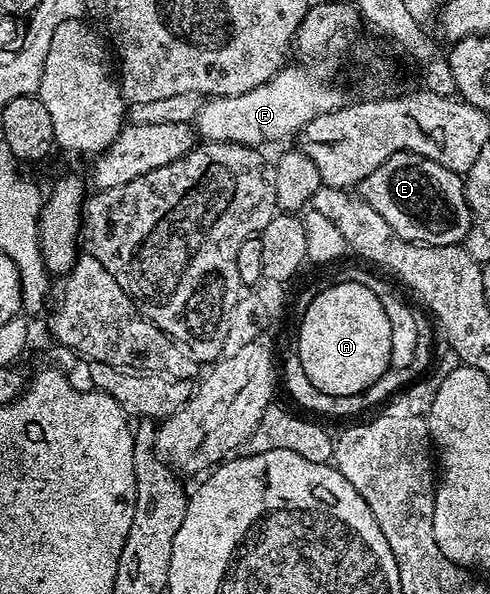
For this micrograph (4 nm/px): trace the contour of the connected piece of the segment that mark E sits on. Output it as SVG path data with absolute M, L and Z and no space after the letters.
M405 152L390 156L390 160L386 160L378 168L374 168L374 172L370 172L370 176L366 176L360 181L358 194L366 204L370 204L370 208L374 208L374 212L378 212L378 216L382 216L382 220L386 220L386 224L390 224L390 228L394 228L394 232L398 232L400 238L405 238L407 242L420 242L423 246L459 246L467 239L468 233L472 231L474 219L472 210L468 207L468 201L466 200L464 178L454 173L453 170L442 168L442 164L434 164L434 160L426 160L417 154Z

